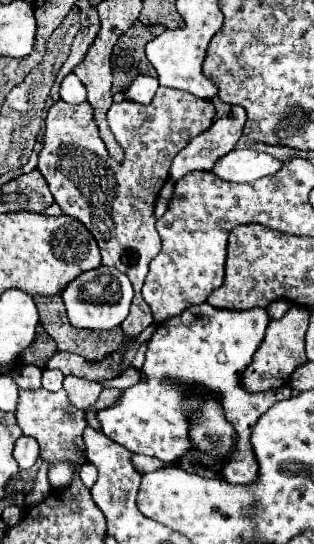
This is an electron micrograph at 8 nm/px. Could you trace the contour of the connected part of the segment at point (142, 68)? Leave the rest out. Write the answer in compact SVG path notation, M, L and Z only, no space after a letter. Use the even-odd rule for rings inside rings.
M139 20L117 40L111 56L113 92L125 92L139 74L155 76L155 68L145 56L145 46L165 28L161 24L145 26Z

